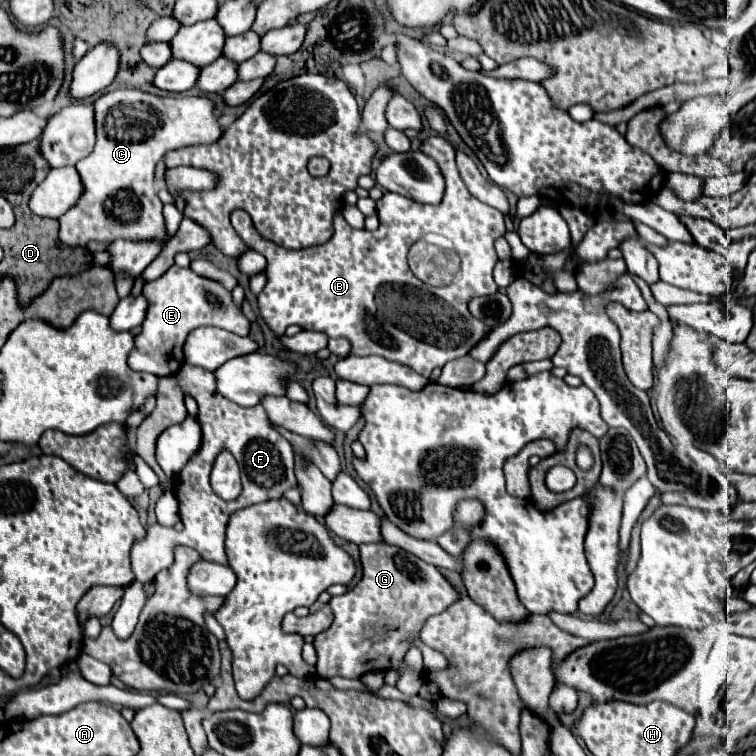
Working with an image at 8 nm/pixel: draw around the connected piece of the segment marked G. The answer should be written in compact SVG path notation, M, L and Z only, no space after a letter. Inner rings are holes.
M365 543L359 547L359 553L363 567L361 581L349 593L331 597L329 607L333 611L333 623L313 639L319 657L315 669L321 677L341 675L359 679L365 671L399 669L409 649L409 639L419 635L421 623L457 601L457 591L435 565L399 547Z

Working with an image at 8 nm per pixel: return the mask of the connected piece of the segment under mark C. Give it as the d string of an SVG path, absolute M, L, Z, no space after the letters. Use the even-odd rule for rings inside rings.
M119 89L101 95L95 103L95 133L97 143L89 157L81 159L75 169L81 175L83 193L79 203L75 203L65 215L59 219L59 239L67 247L87 247L89 241L111 243L117 239L127 241L159 241L161 247L169 241L165 231L163 219L163 203L159 201L153 177L155 165L169 153L171 149L181 149L189 145L209 145L221 137L221 127L213 115L213 103L199 95L199 97L157 97L143 93L139 89Z

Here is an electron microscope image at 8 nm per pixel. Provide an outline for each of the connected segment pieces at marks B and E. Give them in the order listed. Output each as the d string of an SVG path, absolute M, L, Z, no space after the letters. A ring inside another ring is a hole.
M433 135L421 139L419 149L425 155L433 157L441 167L441 173L447 183L443 201L439 205L423 205L397 193L385 193L377 201L377 213L381 223L377 231L351 229L339 210L333 219L333 237L327 243L295 251L295 249L285 249L273 241L267 241L253 227L253 221L249 219L247 211L235 209L231 213L231 225L235 227L243 243L247 247L253 247L267 259L267 271L265 271L267 285L259 295L259 315L275 335L285 335L285 329L289 325L299 325L305 331L307 329L321 331L327 337L345 337L351 343L351 355L379 355L389 361L407 365L423 377L429 377L435 367L443 367L447 361L467 355L471 347L475 347L485 337L487 327L471 317L467 303L475 295L491 295L497 291L497 285L491 275L497 263L493 241L505 233L503 213L481 203L469 193L469 189L459 177L455 165L455 151L453 147L449 147L449 141L441 139L439 135ZM425 231L441 231L443 235L449 235L449 239L455 241L457 255L461 255L459 279L455 279L449 287L429 287L421 283L405 263L405 251L409 251L409 247L417 239L421 239Z
M171 265L159 279L145 283L143 295L149 303L149 311L141 325L143 331L135 337L135 349L129 355L129 367L135 371L175 375L183 365L185 339L197 327L213 325L237 335L249 333L249 321L233 305L231 293L215 281L195 275L191 269Z

